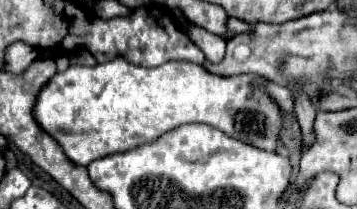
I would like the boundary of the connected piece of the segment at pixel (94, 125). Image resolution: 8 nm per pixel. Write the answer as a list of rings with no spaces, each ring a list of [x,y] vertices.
[[[115,58],[93,68],[69,66],[67,72],[57,74],[39,94],[35,118],[39,126],[61,144],[67,158],[81,166],[89,166],[93,160],[155,142],[165,132],[183,124],[209,124],[235,140],[267,152],[275,152],[283,128],[283,110],[263,90],[269,82],[271,80],[261,74],[241,74],[235,78],[211,76],[203,66],[189,62],[167,62],[159,68],[143,68],[129,64],[125,58]]]

